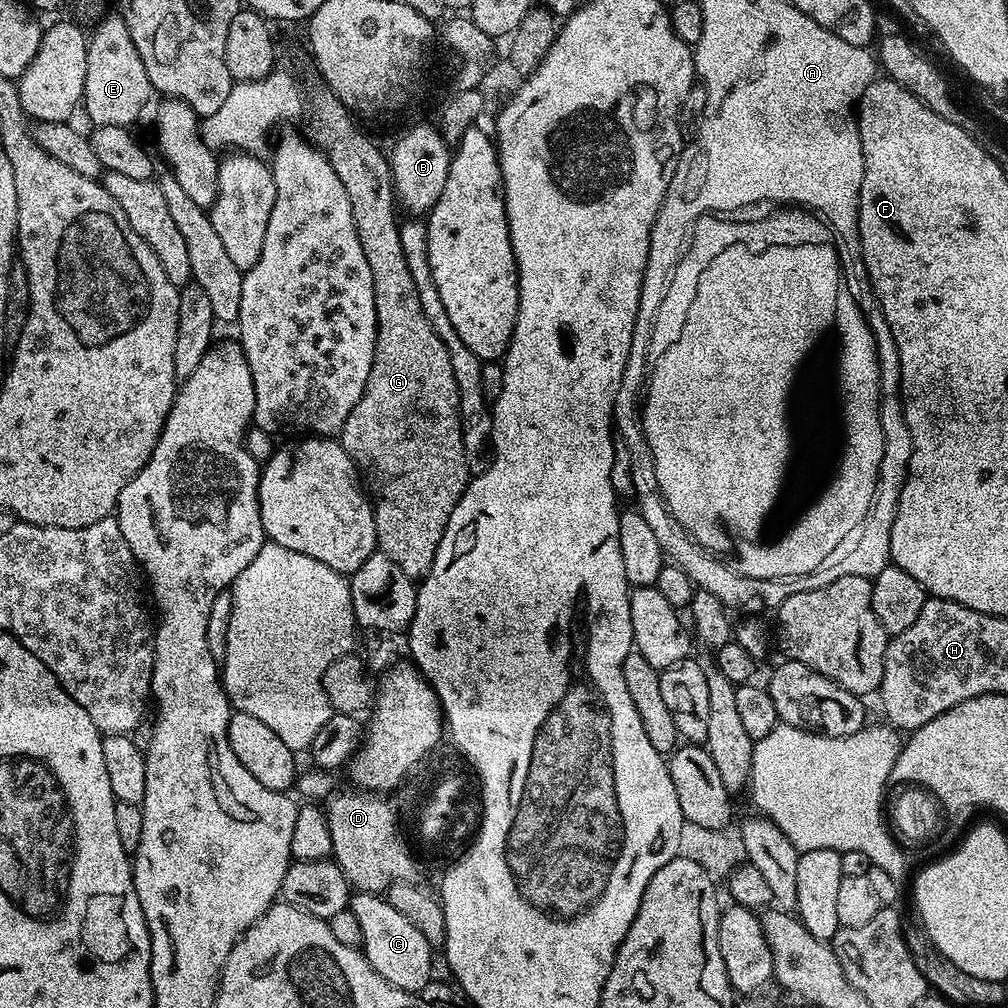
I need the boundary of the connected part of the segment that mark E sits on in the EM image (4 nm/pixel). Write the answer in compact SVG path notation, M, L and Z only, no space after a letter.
M105 15L88 36L83 111L88 111L89 118L93 120L91 123L97 128L128 128L143 114L144 107L148 104L148 95L153 95L153 92L146 66L142 66L142 54L138 54L138 46L134 46L134 38L130 38L130 30L123 16Z

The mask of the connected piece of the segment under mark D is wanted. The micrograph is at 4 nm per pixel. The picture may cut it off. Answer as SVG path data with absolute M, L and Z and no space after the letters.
M311 770L312 772L301 771L298 776L298 789L304 796L309 796L309 801L322 803L322 811L328 817L328 829L332 839L332 856L334 863L342 870L342 874L348 879L349 885L356 892L375 892L377 894L387 893L389 886L397 882L404 882L409 879L412 872L413 853L410 851L408 841L404 839L399 823L396 819L396 809L391 803L388 804L383 795L374 792L357 790L355 787L336 788L329 773L324 770Z

